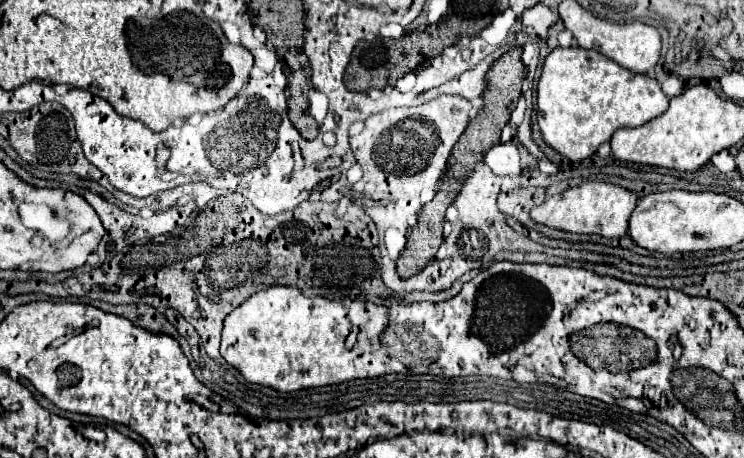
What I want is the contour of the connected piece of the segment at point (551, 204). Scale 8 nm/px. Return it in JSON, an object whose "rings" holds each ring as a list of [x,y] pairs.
{"rings":[[[585,182],[561,194],[547,198],[531,210],[531,220],[555,230],[575,234],[597,234],[603,238],[621,238],[627,234],[627,220],[637,204],[637,196],[621,186],[605,182]]]}

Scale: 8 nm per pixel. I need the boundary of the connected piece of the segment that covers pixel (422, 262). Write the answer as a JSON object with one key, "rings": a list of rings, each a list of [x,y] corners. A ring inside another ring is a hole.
{"rings":[[[419,216],[415,228],[407,236],[407,246],[397,260],[397,274],[407,280],[423,270],[435,258],[443,242],[445,216]]]}

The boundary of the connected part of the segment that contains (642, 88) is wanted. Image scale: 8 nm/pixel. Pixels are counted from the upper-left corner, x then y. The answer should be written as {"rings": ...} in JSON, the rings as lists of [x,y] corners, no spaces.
{"rings":[[[555,48],[543,62],[541,78],[537,84],[537,124],[541,130],[541,138],[547,146],[551,146],[561,156],[579,162],[597,152],[603,142],[609,142],[613,132],[621,126],[643,126],[645,122],[663,114],[669,106],[669,98],[663,94],[657,80],[635,74],[619,64],[611,62],[603,54],[595,50],[583,48]]]}

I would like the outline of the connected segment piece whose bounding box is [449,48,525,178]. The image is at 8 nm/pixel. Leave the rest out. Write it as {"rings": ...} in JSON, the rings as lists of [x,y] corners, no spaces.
{"rings":[[[511,48],[511,50],[505,52],[499,60],[495,60],[485,78],[487,78],[487,88],[485,88],[485,92],[483,92],[485,104],[483,104],[481,112],[479,112],[473,120],[469,120],[467,130],[465,130],[463,136],[459,138],[459,144],[455,146],[455,152],[453,152],[453,154],[459,156],[459,162],[457,162],[453,168],[449,168],[455,178],[465,176],[465,174],[471,170],[471,166],[473,166],[477,160],[481,160],[481,156],[483,156],[491,146],[499,144],[501,128],[507,124],[509,114],[511,114],[511,110],[515,108],[515,104],[517,104],[517,100],[519,100],[519,96],[521,96],[521,84],[523,84],[523,80],[525,80],[525,66],[523,66],[523,62],[521,62],[521,48]]]}

